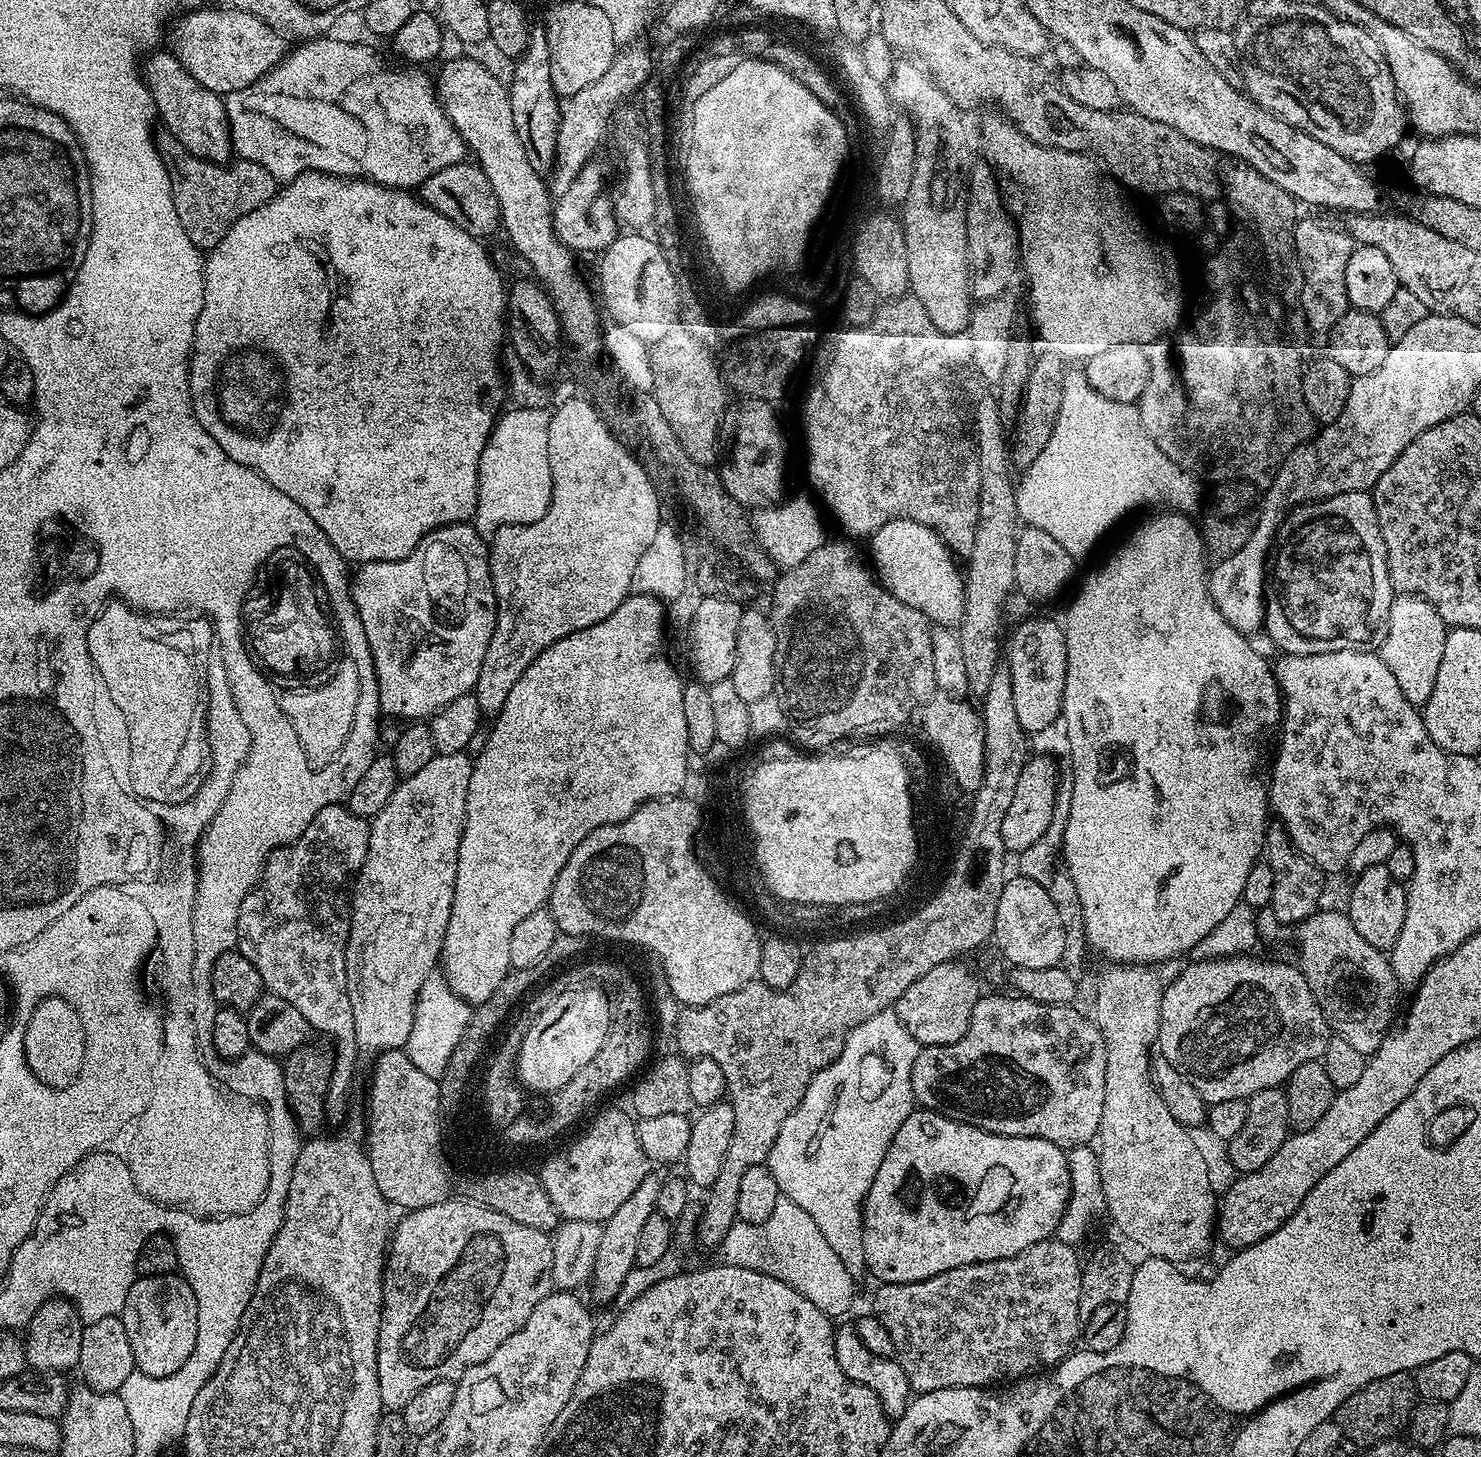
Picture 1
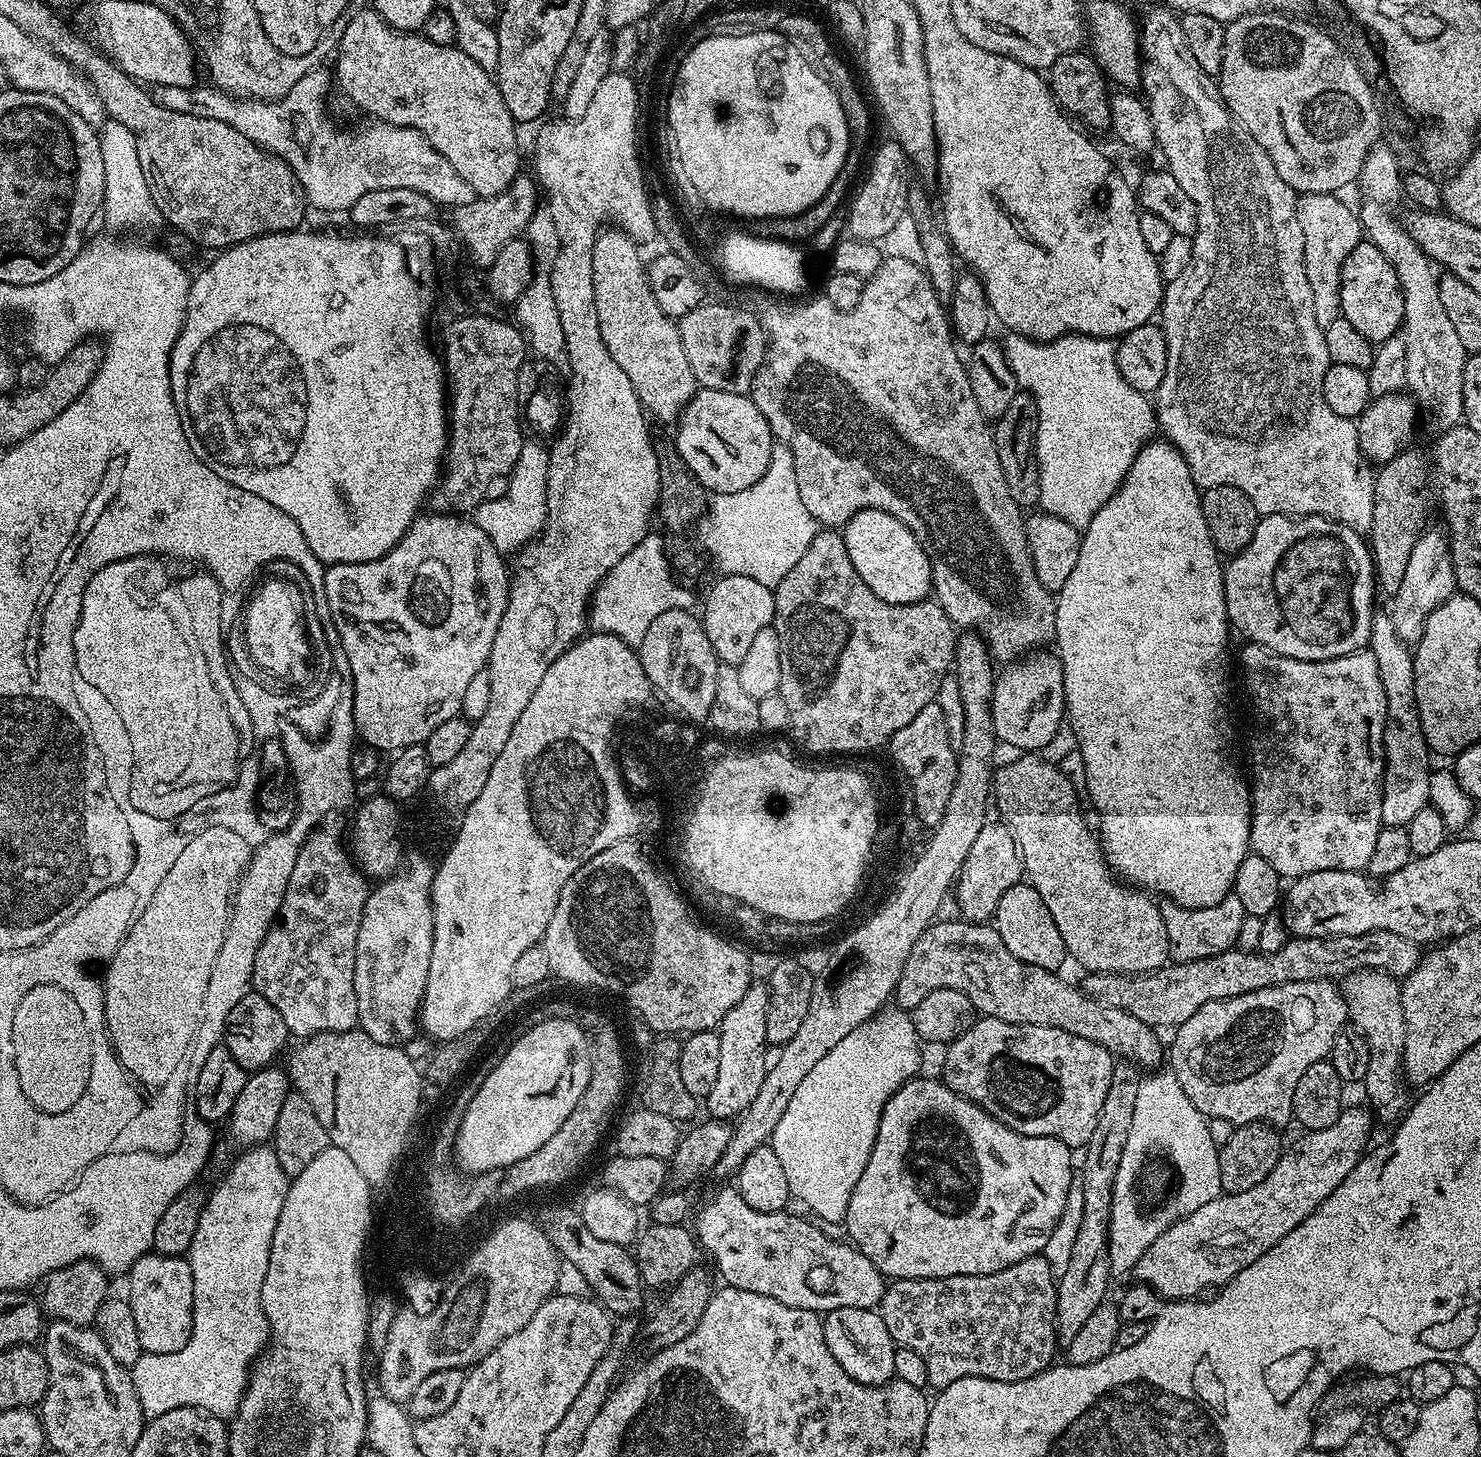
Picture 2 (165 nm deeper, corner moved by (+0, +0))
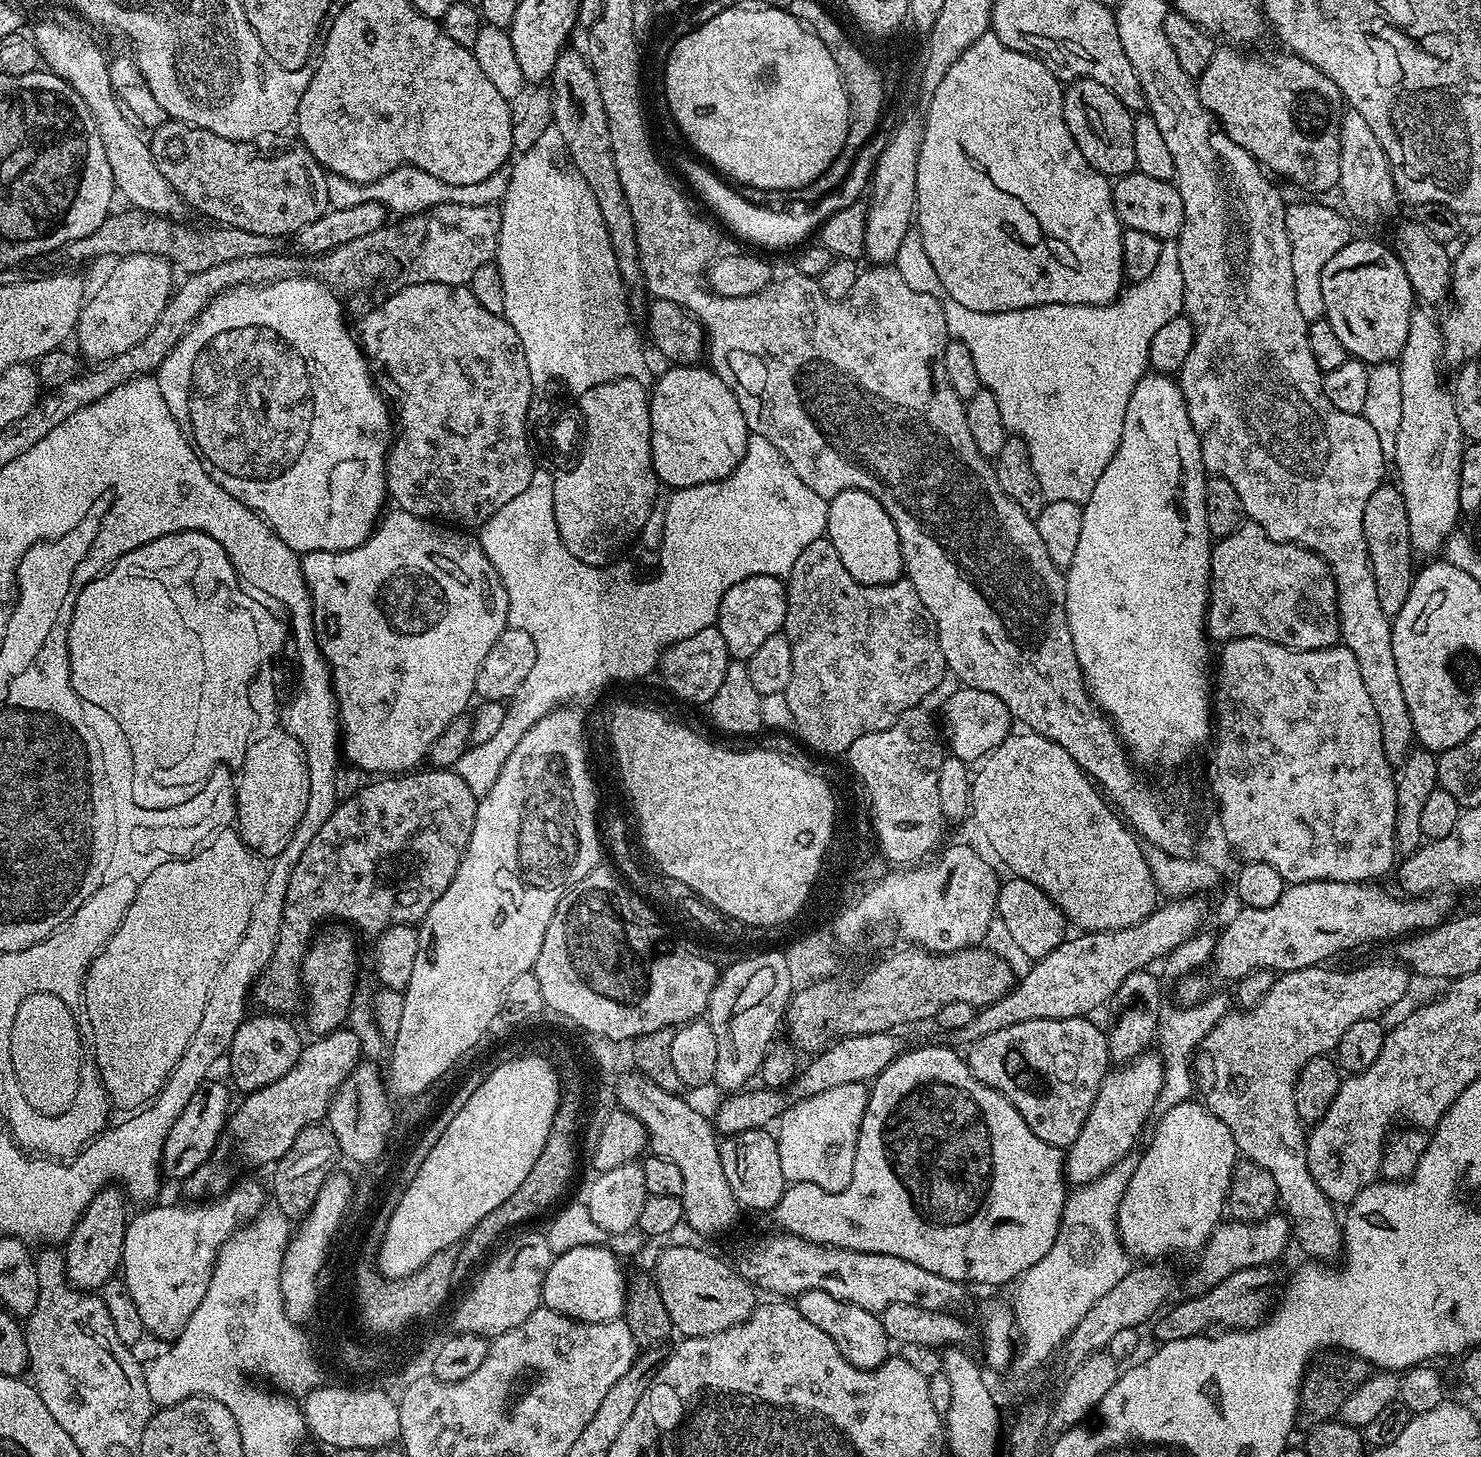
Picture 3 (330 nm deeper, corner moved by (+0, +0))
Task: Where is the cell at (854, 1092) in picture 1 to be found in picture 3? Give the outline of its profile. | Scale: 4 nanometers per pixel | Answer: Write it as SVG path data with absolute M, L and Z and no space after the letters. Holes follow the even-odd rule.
M867 1083L834 1086L830 1090L822 1090L822 1094L805 1096L804 1099L795 1101L791 1108L784 1111L784 1115L778 1120L780 1132L778 1131L776 1136L776 1145L778 1158L782 1158L782 1174L785 1181L793 1184L810 1182L827 1192L840 1192L846 1186L850 1186L850 1178L854 1174L858 1134L868 1105L869 1091Z

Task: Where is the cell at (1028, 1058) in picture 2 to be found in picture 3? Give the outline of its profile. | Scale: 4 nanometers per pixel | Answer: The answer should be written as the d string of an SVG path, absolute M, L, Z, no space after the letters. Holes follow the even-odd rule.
M1075 1016L1074 1018L1066 1018L1065 1020L1027 1020L1026 1022L1018 1022L1014 1026L1006 1026L1006 1030L994 1030L994 1034L986 1034L986 1038L977 1040L975 1044L967 1049L966 1059L968 1069L974 1074L974 1078L978 1082L990 1086L996 1092L1001 1092L1014 1106L1014 1110L1018 1110L1018 1114L1022 1114L1026 1126L1030 1126L1030 1130L1034 1130L1034 1134L1038 1134L1038 1138L1042 1138L1042 1142L1046 1142L1050 1146L1061 1150L1067 1150L1076 1141L1078 1134L1082 1134L1082 1126L1094 1106L1094 1098L1098 1098L1098 1090L1102 1086L1104 1077L1110 1071L1108 1037L1105 1029L1103 1027L1100 1029L1094 1021L1095 1019L1083 1016Z

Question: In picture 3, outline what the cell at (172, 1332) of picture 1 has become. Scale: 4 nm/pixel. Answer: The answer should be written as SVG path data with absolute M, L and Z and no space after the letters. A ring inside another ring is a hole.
M244 1184L241 1186L240 1189L238 1189L238 1188L239 1187L237 1187L235 1190L229 1190L229 1191L225 1192L223 1196L213 1199L211 1202L204 1202L204 1203L212 1203L212 1204L204 1204L201 1206L201 1208L179 1208L179 1206L176 1204L168 1204L165 1206L165 1208L152 1208L152 1207L156 1207L156 1206L148 1206L148 1207L145 1207L145 1208L148 1208L145 1210L145 1212L140 1212L137 1214L137 1216L135 1213L135 1215L133 1215L131 1217L131 1219L129 1219L128 1229L126 1230L126 1234L124 1235L124 1258L122 1261L122 1279L123 1279L124 1285L130 1290L130 1298L134 1298L134 1303L138 1306L138 1315L140 1315L142 1317L142 1326L144 1327L145 1333L147 1333L147 1335L149 1337L157 1336L157 1338L160 1340L172 1340L172 1341L168 1341L168 1342L176 1342L176 1341L179 1341L179 1340L176 1340L179 1338L179 1336L181 1339L181 1337L183 1337L185 1335L185 1333L187 1333L188 1323L190 1322L190 1314L194 1314L198 1310L198 1306L202 1302L202 1298L206 1298L206 1286L210 1286L210 1282L212 1281L212 1268L213 1268L213 1266L216 1265L216 1257L218 1255L218 1250L220 1249L220 1247L222 1247L222 1245L224 1243L226 1243L228 1241L229 1236L231 1236L232 1233L236 1231L236 1229L237 1229L238 1225L241 1223L241 1221L244 1221L244 1222L251 1221L253 1219L253 1217L255 1217L257 1215L257 1213L259 1213L261 1211L262 1205L260 1205L260 1203L263 1202L264 1196L265 1196L265 1200L266 1200L265 1189L263 1192L263 1190L260 1189L259 1186L256 1184Z

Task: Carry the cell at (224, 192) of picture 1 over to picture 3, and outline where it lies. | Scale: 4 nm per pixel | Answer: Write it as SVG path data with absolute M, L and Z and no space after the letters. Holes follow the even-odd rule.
M169 118L151 134L150 147L158 174L174 186L187 207L197 208L224 228L288 238L330 208L325 169L302 146L277 156L263 156L255 143L232 141L198 125Z

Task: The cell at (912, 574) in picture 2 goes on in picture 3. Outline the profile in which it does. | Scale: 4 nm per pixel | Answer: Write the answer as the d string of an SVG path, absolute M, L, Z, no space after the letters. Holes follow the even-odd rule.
M842 490L828 501L826 539L838 550L842 566L860 584L893 584L904 572L904 556L900 553L898 530L886 510L870 494L862 490Z

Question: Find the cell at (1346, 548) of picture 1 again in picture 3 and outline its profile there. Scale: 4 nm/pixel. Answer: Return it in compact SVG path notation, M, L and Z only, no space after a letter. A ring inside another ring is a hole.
M1246 522L1234 534L1219 537L1212 545L1212 589L1208 592L1208 619L1206 631L1213 641L1227 642L1238 638L1262 638L1274 642L1278 646L1293 648L1295 652L1309 652L1310 650L1322 650L1331 648L1340 640L1340 621L1336 615L1336 583L1332 577L1332 570L1326 561L1309 548L1301 548L1299 544L1280 544L1272 540L1262 530L1262 526Z

